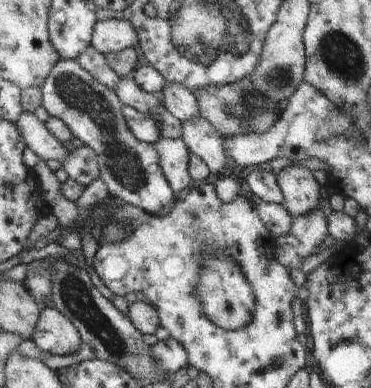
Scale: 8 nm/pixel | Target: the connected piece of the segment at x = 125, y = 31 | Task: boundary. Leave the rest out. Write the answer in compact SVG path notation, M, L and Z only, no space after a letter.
M111 19L97 23L91 46L106 55L134 48L139 40L137 29L127 19Z

